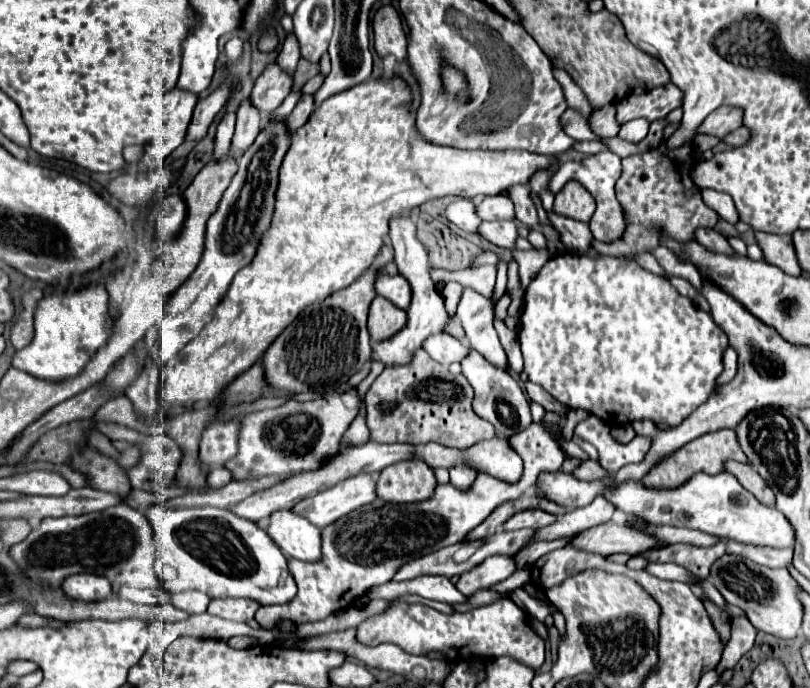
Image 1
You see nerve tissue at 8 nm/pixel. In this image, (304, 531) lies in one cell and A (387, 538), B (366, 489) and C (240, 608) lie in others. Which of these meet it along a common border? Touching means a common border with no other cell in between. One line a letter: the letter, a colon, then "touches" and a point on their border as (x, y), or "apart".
A: touches (311, 561)
B: touches (306, 519)
C: apart

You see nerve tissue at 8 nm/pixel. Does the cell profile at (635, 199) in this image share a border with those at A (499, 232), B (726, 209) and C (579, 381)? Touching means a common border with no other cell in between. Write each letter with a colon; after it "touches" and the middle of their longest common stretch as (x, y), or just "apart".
A: apart
B: touches (707, 204)
C: touches (613, 254)

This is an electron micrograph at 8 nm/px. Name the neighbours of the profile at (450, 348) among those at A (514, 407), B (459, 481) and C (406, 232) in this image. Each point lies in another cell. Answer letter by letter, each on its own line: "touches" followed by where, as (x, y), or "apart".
A: touches (466, 355)
B: apart
C: touches (431, 335)

